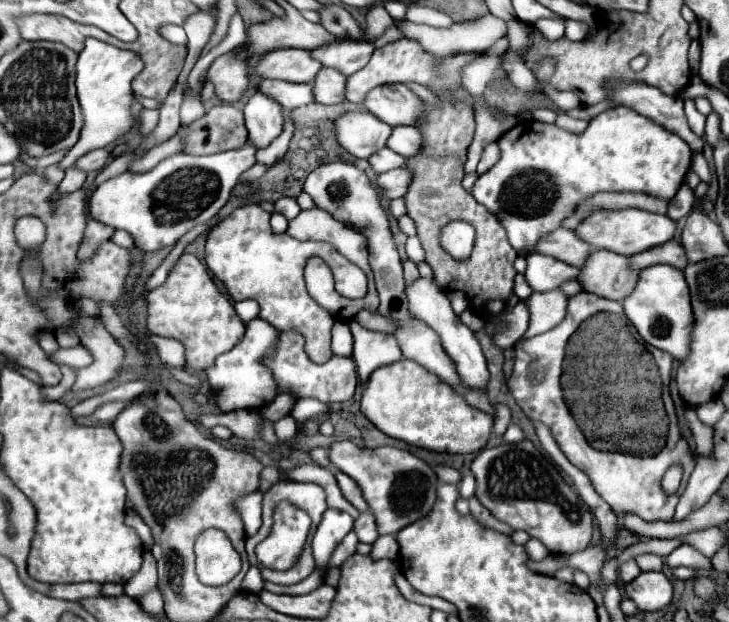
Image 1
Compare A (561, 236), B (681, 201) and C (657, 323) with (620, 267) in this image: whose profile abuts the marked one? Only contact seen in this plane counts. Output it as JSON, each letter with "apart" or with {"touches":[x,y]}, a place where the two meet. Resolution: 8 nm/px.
{"A":{"touches":[585,259]},"B":"apart","C":{"touches":[633,287]}}

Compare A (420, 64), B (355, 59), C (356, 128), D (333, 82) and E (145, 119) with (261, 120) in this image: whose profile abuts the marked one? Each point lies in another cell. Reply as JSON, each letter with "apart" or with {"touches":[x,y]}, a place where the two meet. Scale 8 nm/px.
{"A":"apart","B":"apart","C":"apart","D":"apart","E":"apart"}

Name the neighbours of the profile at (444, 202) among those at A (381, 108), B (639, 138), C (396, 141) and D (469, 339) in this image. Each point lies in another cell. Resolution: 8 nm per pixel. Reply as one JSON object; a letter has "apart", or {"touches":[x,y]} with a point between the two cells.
{"A":{"touches":[421,114]},"B":{"touches":[498,221]},"C":{"touches":[421,142]},"D":{"touches":[440,286]}}

